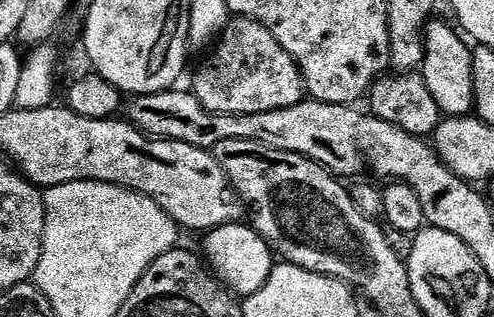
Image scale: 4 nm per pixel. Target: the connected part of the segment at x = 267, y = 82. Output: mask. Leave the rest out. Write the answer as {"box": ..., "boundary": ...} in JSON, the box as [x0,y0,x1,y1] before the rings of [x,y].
{"box":[192,17,304,116],"boundary":[[[231,17],[213,47],[210,63],[194,74],[192,92],[208,112],[252,116],[292,108],[304,98],[304,79],[298,65],[280,48],[276,36],[256,20]]]}

